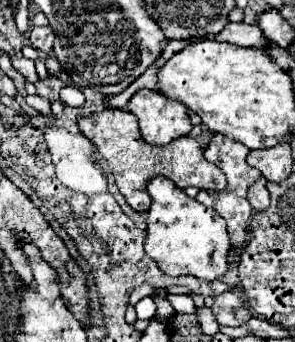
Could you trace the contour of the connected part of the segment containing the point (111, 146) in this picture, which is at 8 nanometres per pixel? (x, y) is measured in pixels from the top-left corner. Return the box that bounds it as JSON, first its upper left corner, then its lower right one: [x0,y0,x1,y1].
[77,108,227,212]

